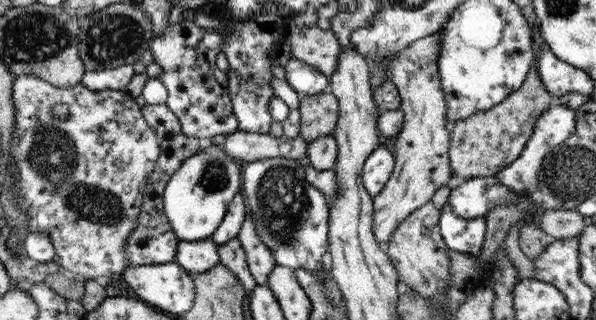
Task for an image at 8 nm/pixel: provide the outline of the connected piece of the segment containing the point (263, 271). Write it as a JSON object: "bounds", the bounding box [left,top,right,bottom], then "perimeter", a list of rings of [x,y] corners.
{"bounds":[238,211,276,285],"perimeter":[[[250,211],[246,213],[245,223],[242,225],[238,237],[242,242],[248,267],[254,281],[257,285],[268,285],[268,274],[272,272],[272,268],[276,266],[276,259],[272,255],[272,251],[260,243],[260,239],[255,235],[253,220]]]}

